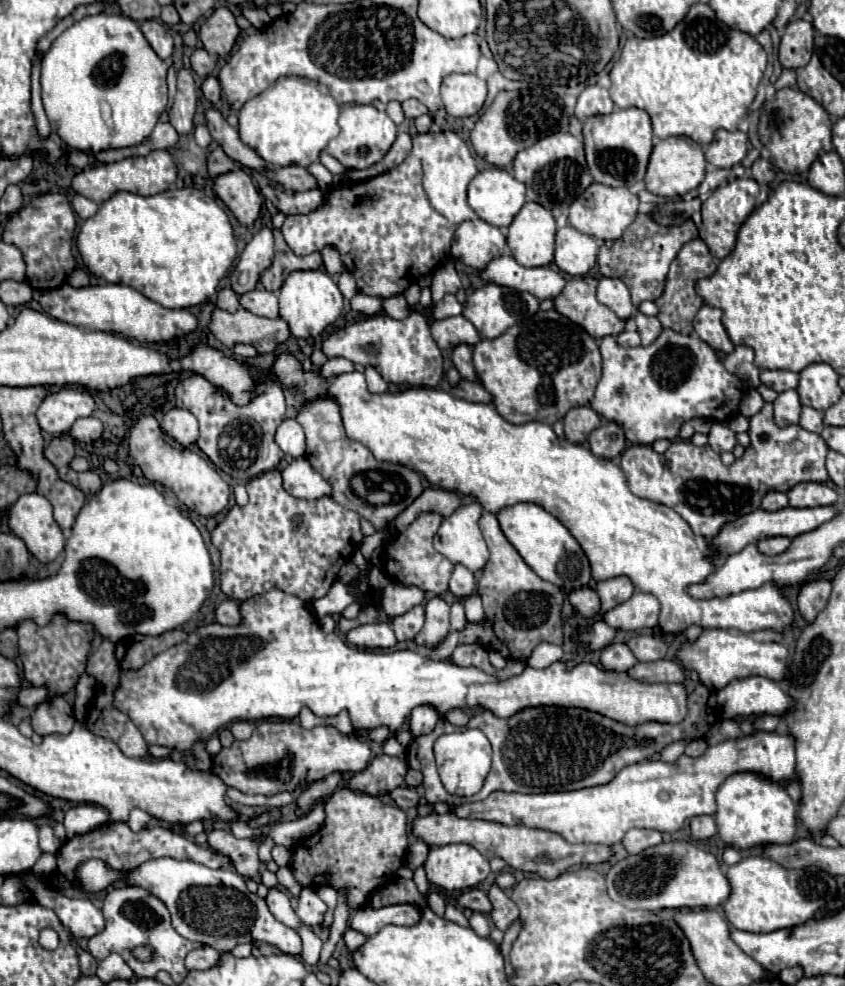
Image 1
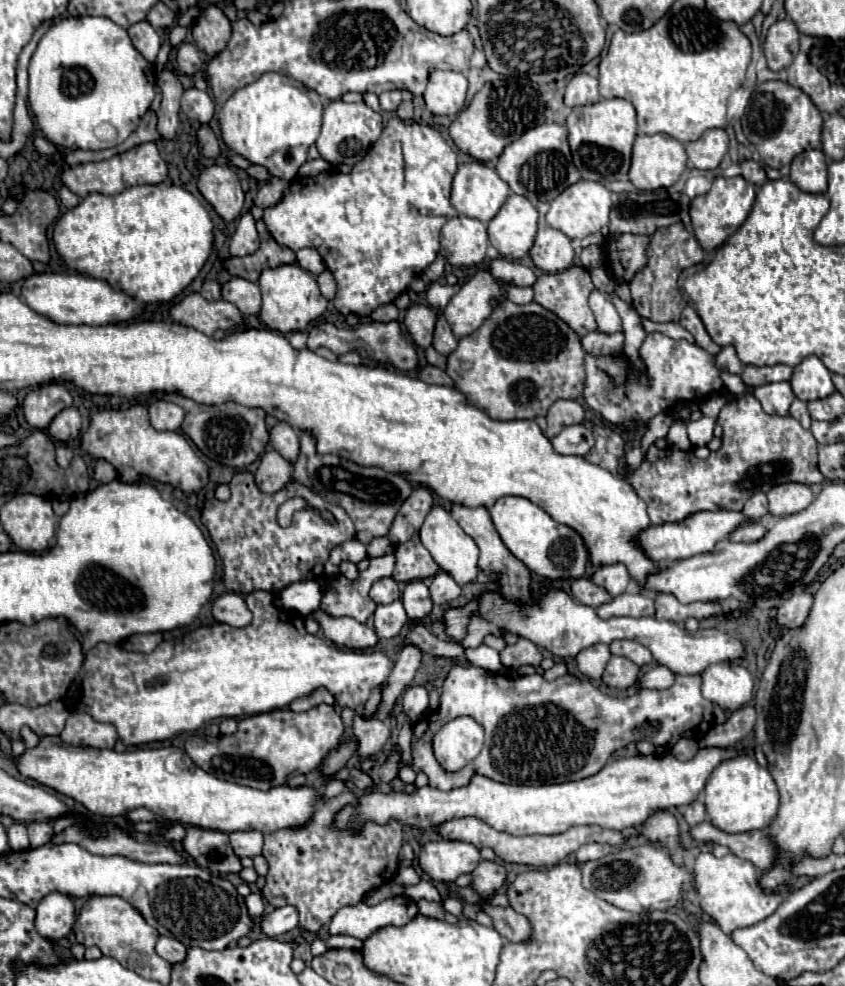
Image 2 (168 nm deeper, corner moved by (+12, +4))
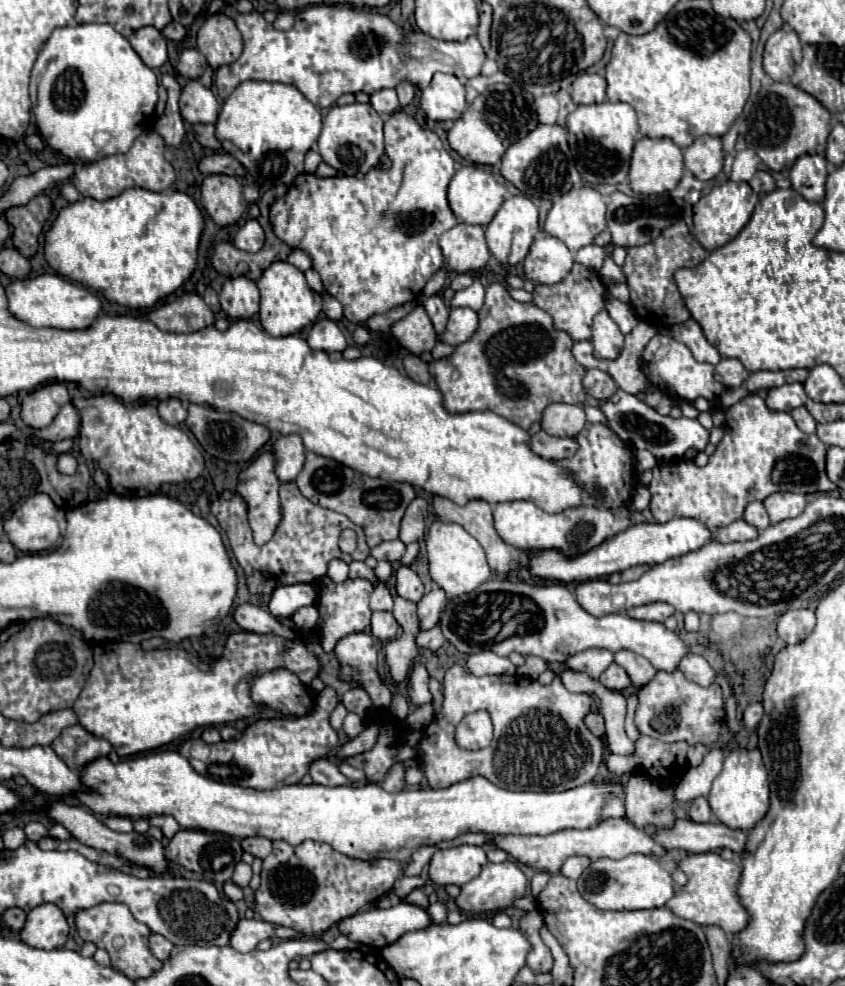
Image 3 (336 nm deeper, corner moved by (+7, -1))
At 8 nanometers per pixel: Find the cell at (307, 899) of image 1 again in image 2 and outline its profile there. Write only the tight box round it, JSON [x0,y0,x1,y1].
[261,906,297,936]

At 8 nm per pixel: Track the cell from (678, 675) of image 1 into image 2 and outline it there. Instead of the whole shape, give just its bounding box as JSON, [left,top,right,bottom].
[603,656,641,688]

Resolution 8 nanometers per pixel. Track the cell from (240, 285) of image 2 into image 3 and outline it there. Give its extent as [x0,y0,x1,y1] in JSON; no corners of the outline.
[220,277,260,319]

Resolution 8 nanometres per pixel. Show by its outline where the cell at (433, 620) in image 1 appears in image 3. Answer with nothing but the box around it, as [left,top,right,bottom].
[394,565,424,603]

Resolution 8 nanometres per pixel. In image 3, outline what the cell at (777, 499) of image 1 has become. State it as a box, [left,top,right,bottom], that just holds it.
[744,501,770,531]

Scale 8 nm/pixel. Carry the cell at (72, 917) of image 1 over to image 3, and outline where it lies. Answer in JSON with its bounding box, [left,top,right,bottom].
[18,903,70,951]

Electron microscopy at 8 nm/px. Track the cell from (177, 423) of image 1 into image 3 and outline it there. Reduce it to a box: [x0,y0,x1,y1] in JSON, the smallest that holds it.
[158,399,186,425]

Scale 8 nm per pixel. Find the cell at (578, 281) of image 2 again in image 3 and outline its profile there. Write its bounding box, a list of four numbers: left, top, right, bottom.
[532,265,607,341]

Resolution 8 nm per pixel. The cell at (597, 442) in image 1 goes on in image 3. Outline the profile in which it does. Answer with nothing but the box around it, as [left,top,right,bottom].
[530,431,578,459]

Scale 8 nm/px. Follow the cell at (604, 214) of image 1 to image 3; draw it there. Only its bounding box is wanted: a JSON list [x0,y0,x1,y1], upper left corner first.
[544,187,606,253]

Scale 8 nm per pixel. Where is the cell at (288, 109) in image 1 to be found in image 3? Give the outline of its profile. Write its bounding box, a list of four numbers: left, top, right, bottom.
[216,81,322,187]

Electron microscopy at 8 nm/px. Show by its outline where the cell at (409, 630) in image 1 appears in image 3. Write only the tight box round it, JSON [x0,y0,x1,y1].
[372,611,398,641]

